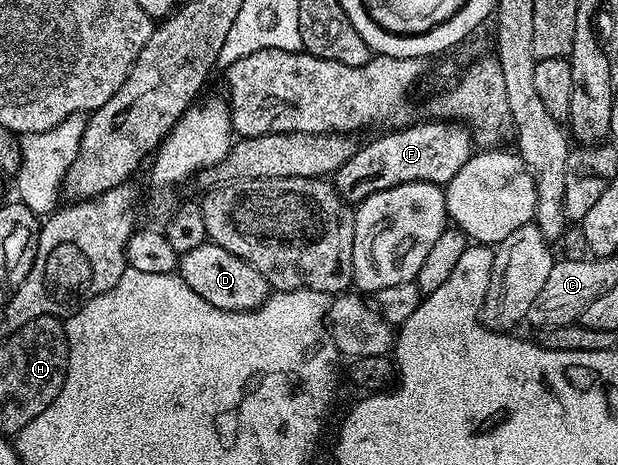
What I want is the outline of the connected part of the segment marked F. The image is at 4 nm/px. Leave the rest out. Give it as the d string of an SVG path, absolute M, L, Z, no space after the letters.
M439 118L429 119L429 124L409 123L403 128L385 131L385 136L372 140L369 144L361 143L356 152L342 167L334 173L336 193L353 206L359 206L370 194L378 194L378 190L390 190L394 186L402 186L406 182L430 182L441 186L450 182L468 159L474 154L472 133L459 122L445 122Z

